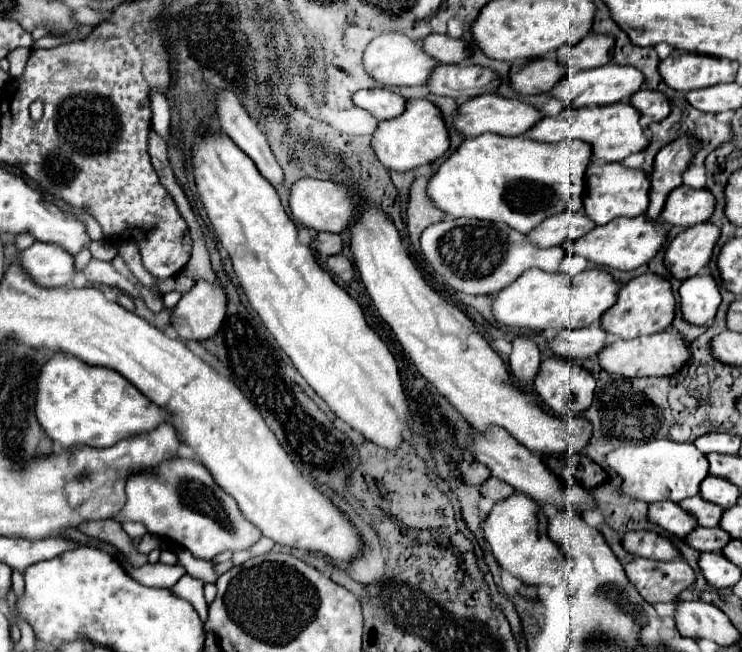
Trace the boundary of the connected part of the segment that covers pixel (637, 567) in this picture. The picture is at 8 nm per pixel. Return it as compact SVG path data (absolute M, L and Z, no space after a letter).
M635 557L625 565L625 573L631 579L631 583L637 587L637 591L643 595L645 601L657 603L657 601L675 601L677 595L685 589L689 589L695 583L695 571L685 559L675 559L675 561L653 561L653 559L643 559Z

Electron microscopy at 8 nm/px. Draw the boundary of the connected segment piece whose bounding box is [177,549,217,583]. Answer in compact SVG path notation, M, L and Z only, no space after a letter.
M179 549L177 551L177 557L179 557L179 563L187 569L187 573L195 579L203 579L207 583L215 583L217 575L213 571L213 561L207 561L207 559L197 559L193 557L187 549Z

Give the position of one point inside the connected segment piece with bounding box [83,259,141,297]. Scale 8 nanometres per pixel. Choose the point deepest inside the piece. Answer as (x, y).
(97, 271)

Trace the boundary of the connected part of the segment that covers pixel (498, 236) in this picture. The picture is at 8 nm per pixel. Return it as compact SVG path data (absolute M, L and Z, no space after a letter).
M449 219L449 221L439 221L429 225L423 233L421 233L421 249L425 249L425 259L431 263L431 267L455 289L461 293L469 293L469 295L495 295L501 289L505 289L507 285L511 285L515 281L515 277L519 277L523 271L537 267L543 271L559 271L559 265L563 261L563 257L567 255L565 247L549 247L549 249L541 249L537 245L531 243L531 239L511 227L507 227L505 223L493 223L493 221L479 221L479 219Z

